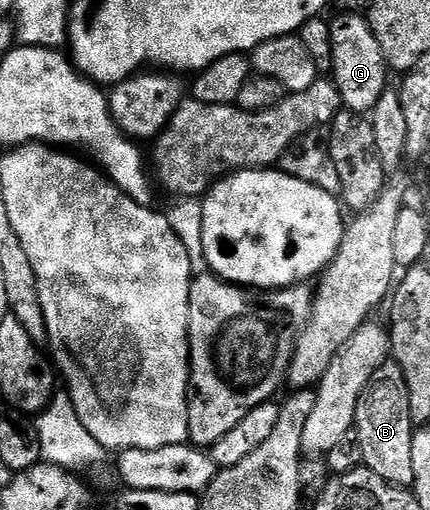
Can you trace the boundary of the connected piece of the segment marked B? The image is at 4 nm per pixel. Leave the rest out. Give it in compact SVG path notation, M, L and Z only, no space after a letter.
M386 361L373 373L371 382L359 397L355 414L354 431L361 437L361 449L365 452L363 466L377 477L389 481L394 487L410 488L413 473L413 420L409 401L409 385L405 373L394 361Z

